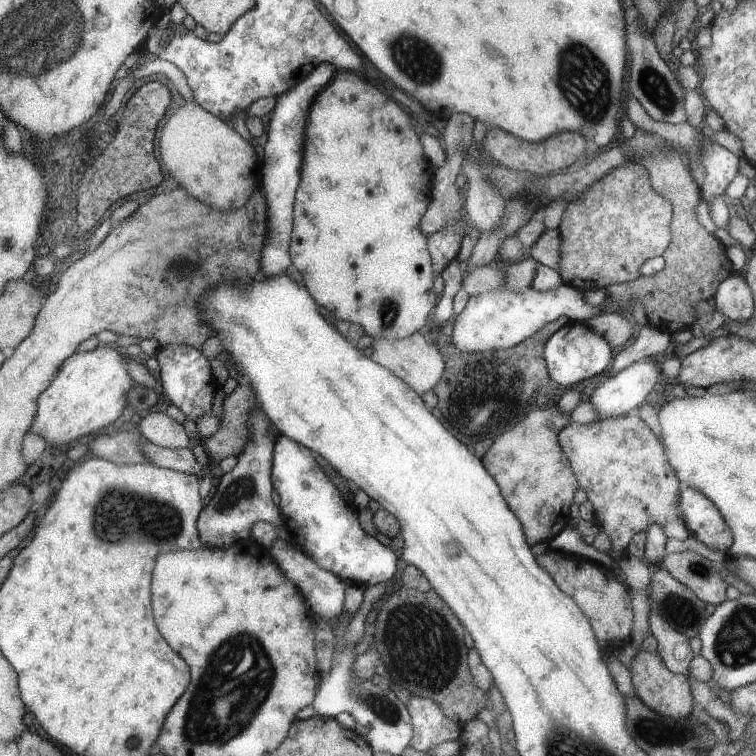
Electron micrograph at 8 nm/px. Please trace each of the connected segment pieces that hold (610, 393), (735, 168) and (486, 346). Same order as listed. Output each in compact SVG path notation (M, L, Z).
M646 358L630 364L600 384L591 398L599 420L635 413L646 396L658 386L660 361Z
M712 140L712 144L704 143L702 164L706 168L706 178L701 187L702 197L709 204L714 196L724 194L728 184L739 173L741 157L728 151L725 147Z
M569 284L547 291L535 291L532 287L526 287L522 292L489 290L469 298L464 310L456 316L451 337L462 352L506 350L560 316L567 316L570 321L584 322L606 312L605 306L588 304L584 299L584 292Z

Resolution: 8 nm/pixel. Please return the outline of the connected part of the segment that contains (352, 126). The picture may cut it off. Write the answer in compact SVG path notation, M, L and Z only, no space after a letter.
M340 71L335 78L316 95L310 110L310 118L305 128L303 142L303 172L299 184L298 194L295 195L294 225L292 231L291 255L292 267L300 276L303 285L315 297L315 301L322 310L333 320L345 320L362 325L365 334L373 339L400 340L414 335L428 322L430 312L435 310L436 293L434 292L432 274L433 260L430 260L428 248L428 234L420 229L420 220L424 216L431 201L430 190L433 190L434 168L424 160L421 138L412 125L411 114L403 105L403 99L392 95L387 90L373 86L362 80L351 71Z

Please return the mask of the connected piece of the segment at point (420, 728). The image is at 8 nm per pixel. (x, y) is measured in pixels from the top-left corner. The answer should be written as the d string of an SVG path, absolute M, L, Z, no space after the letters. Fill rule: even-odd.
M411 694L406 706L413 724L409 745L415 751L425 754L442 742L460 738L461 724L445 715L444 708L435 700Z

